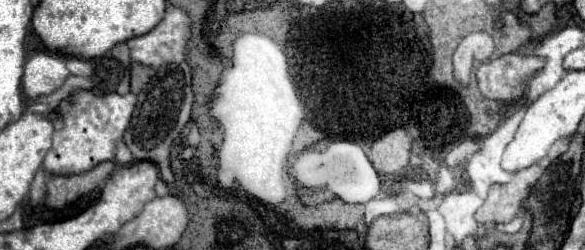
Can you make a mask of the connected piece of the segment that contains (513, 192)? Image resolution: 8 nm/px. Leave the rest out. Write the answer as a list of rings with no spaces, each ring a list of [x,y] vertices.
[[[568,140],[558,142],[552,152],[544,160],[540,160],[536,166],[530,166],[526,170],[520,170],[514,174],[510,184],[494,186],[490,190],[484,206],[478,210],[476,218],[478,222],[508,222],[520,212],[520,204],[530,194],[530,186],[536,184],[536,180],[544,174],[544,170],[568,148]]]

